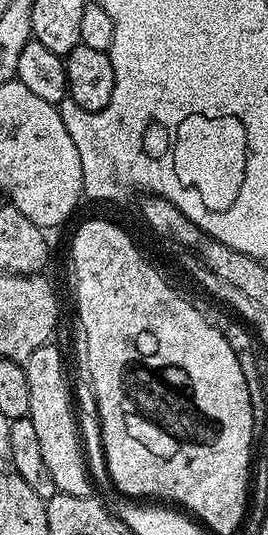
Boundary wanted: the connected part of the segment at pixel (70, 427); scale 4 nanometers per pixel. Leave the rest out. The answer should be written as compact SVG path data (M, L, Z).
M49 341L25 360L25 366L29 377L29 418L33 421L33 430L37 433L41 454L53 477L55 490L73 497L88 497L92 494L93 480L87 470L87 456L83 454L73 387L70 382L67 384L63 355L54 347L54 342Z

